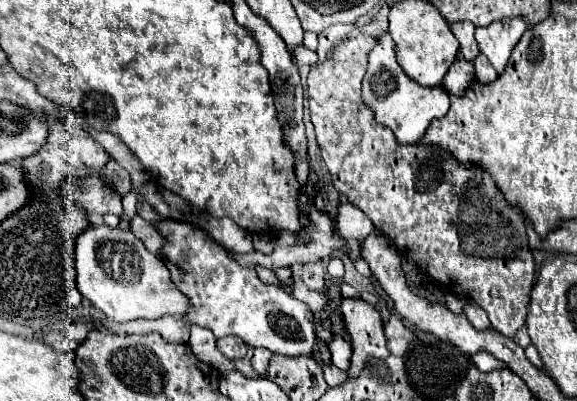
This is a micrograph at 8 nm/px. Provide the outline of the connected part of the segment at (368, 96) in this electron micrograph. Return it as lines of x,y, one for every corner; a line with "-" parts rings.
383,35
373,45
367,57
369,59
367,73
361,81
361,97
363,97
363,103
373,109
375,121
379,125
389,127
401,145
411,145
425,135
433,119
439,119
449,111
449,95
443,87
423,87
411,81
399,67
391,43
393,43
391,37

